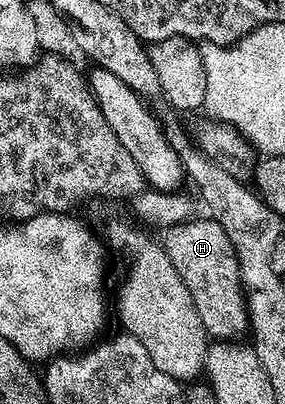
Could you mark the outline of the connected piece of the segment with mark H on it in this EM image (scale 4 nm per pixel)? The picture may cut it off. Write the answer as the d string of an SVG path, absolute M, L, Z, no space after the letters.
M190 220L171 226L162 231L161 245L163 251L173 260L177 276L185 280L193 304L197 304L197 313L201 315L201 324L208 339L239 340L249 330L247 295L243 289L243 280L239 271L239 261L229 236L221 224L204 220Z

